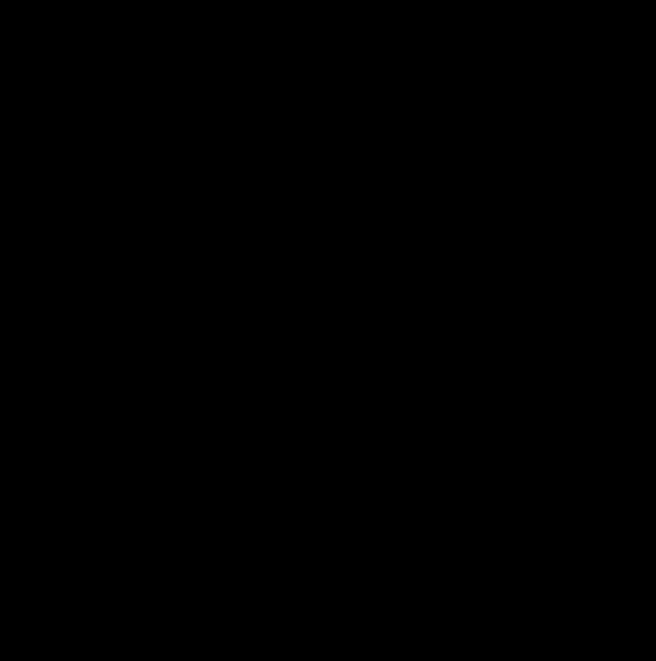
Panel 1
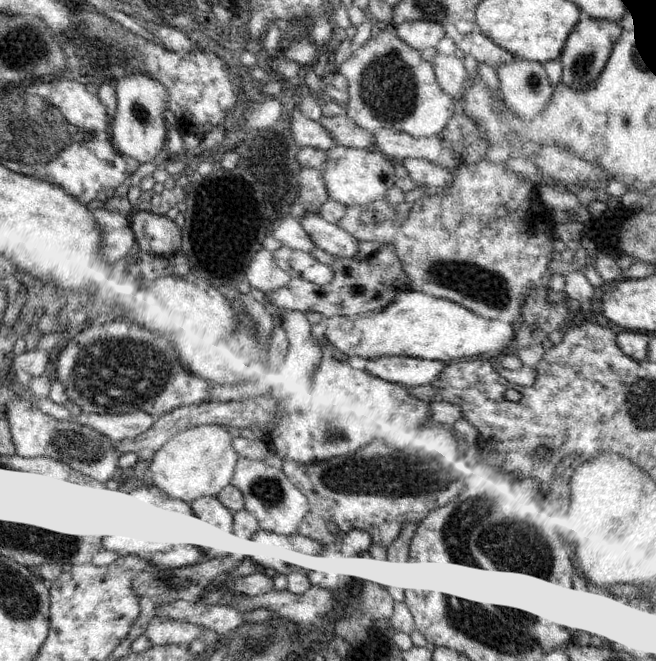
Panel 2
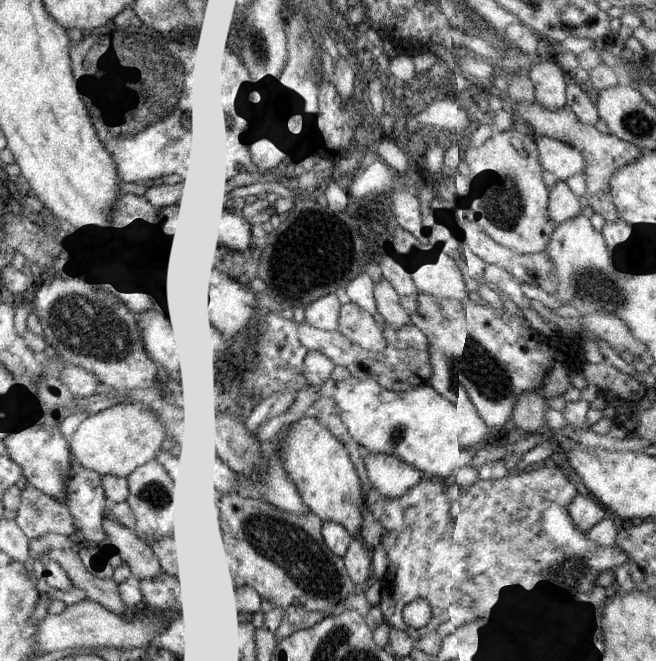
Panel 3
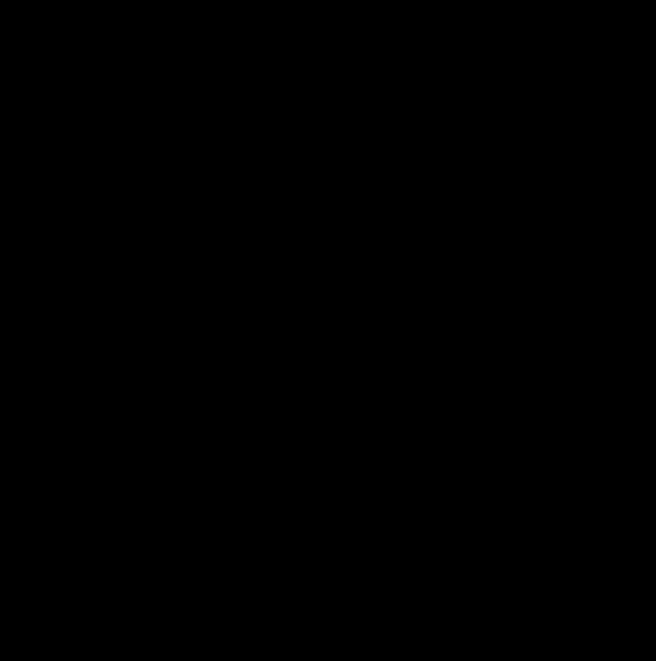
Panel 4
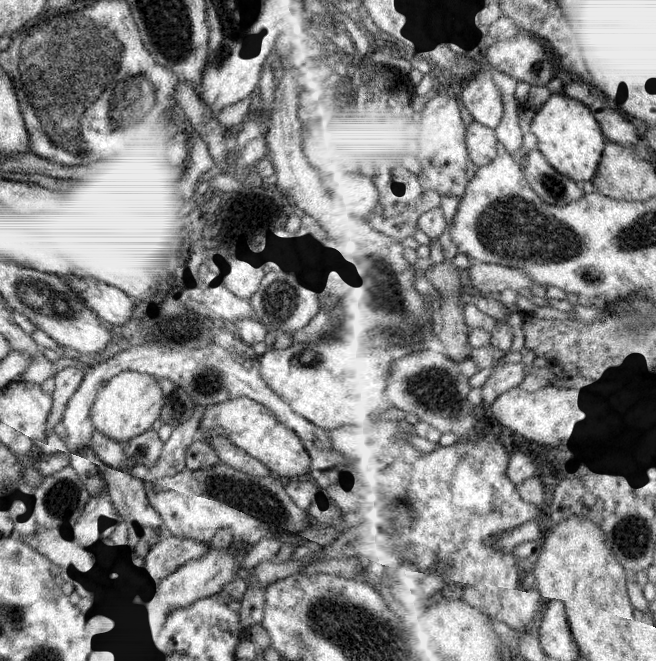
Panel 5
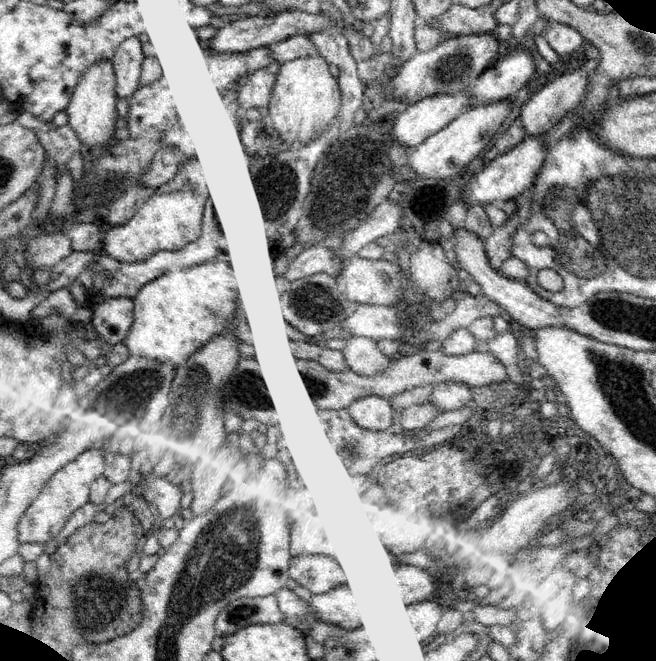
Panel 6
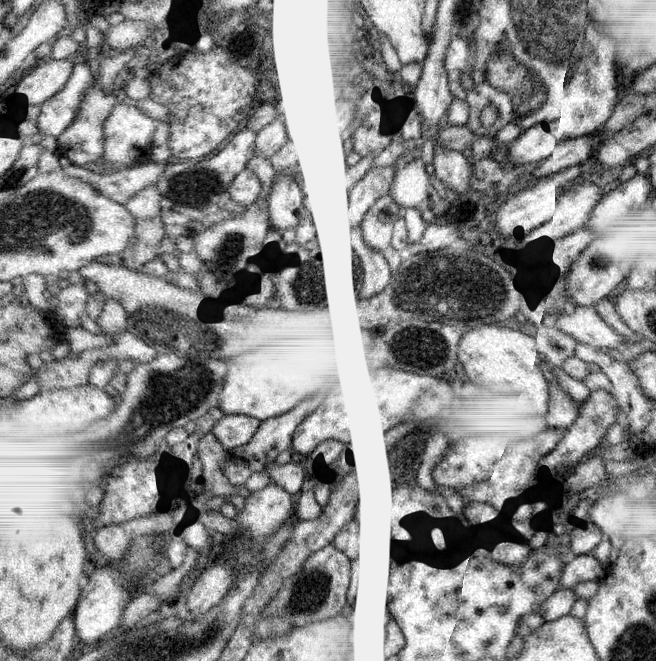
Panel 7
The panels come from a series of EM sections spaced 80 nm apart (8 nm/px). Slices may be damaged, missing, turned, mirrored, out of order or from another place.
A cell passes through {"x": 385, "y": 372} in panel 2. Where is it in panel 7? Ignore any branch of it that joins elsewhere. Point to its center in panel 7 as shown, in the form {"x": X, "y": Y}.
{"x": 233, "y": 431}

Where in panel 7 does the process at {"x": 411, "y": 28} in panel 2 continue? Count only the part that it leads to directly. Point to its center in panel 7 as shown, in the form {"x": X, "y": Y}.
{"x": 58, "y": 110}

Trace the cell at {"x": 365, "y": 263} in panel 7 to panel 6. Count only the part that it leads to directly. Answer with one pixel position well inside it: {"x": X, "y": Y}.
{"x": 314, "y": 259}

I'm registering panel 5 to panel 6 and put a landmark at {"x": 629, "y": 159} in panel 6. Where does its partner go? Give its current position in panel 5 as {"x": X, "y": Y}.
{"x": 12, "y": 99}

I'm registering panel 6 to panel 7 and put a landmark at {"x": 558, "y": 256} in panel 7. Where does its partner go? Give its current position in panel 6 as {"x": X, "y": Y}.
{"x": 451, "y": 99}

